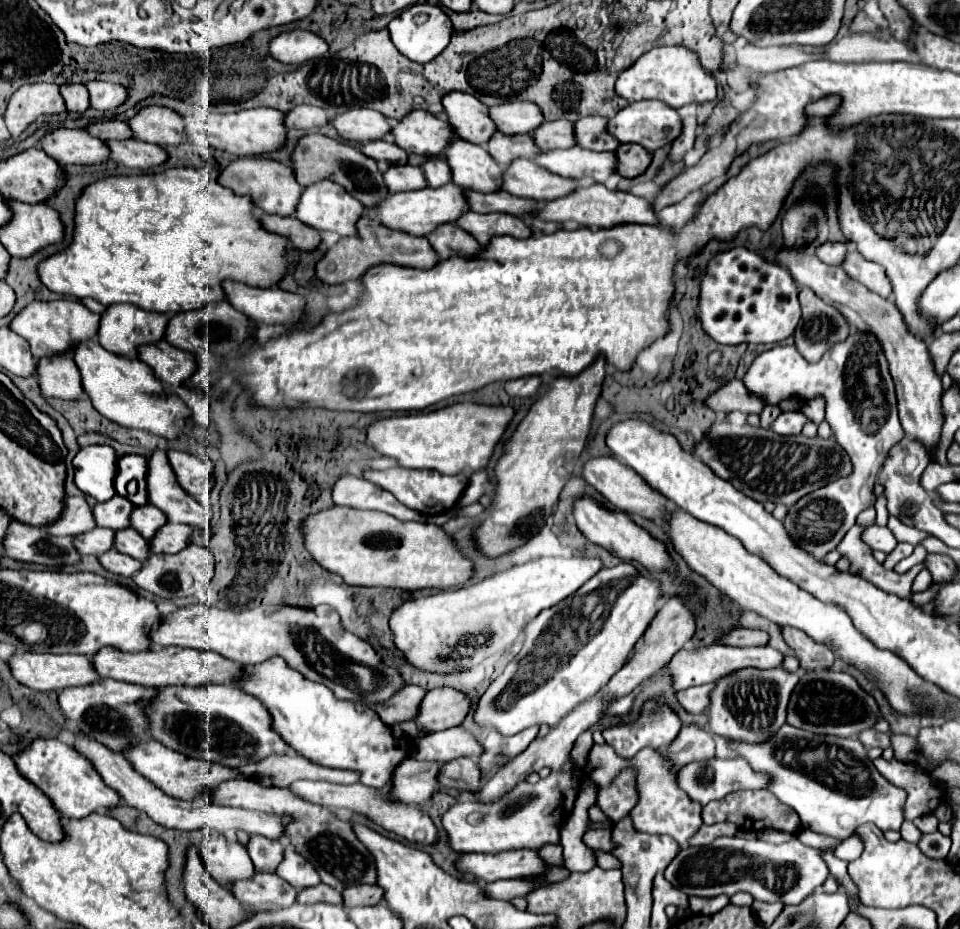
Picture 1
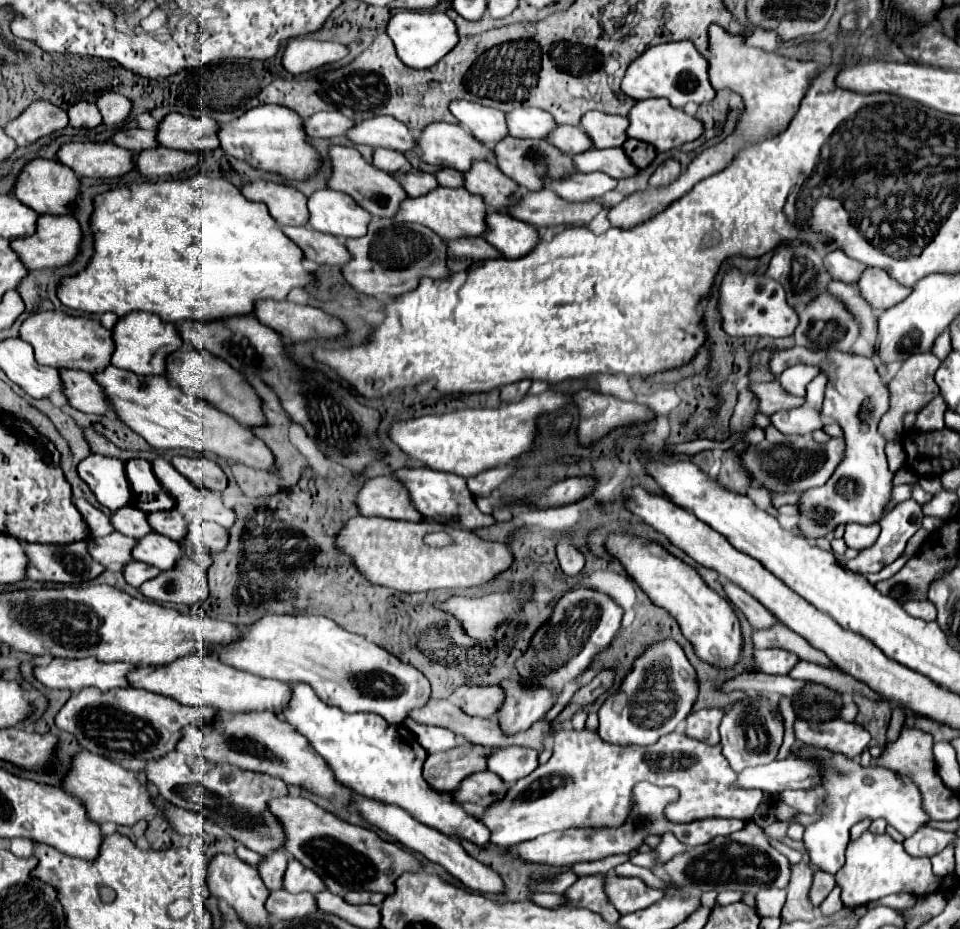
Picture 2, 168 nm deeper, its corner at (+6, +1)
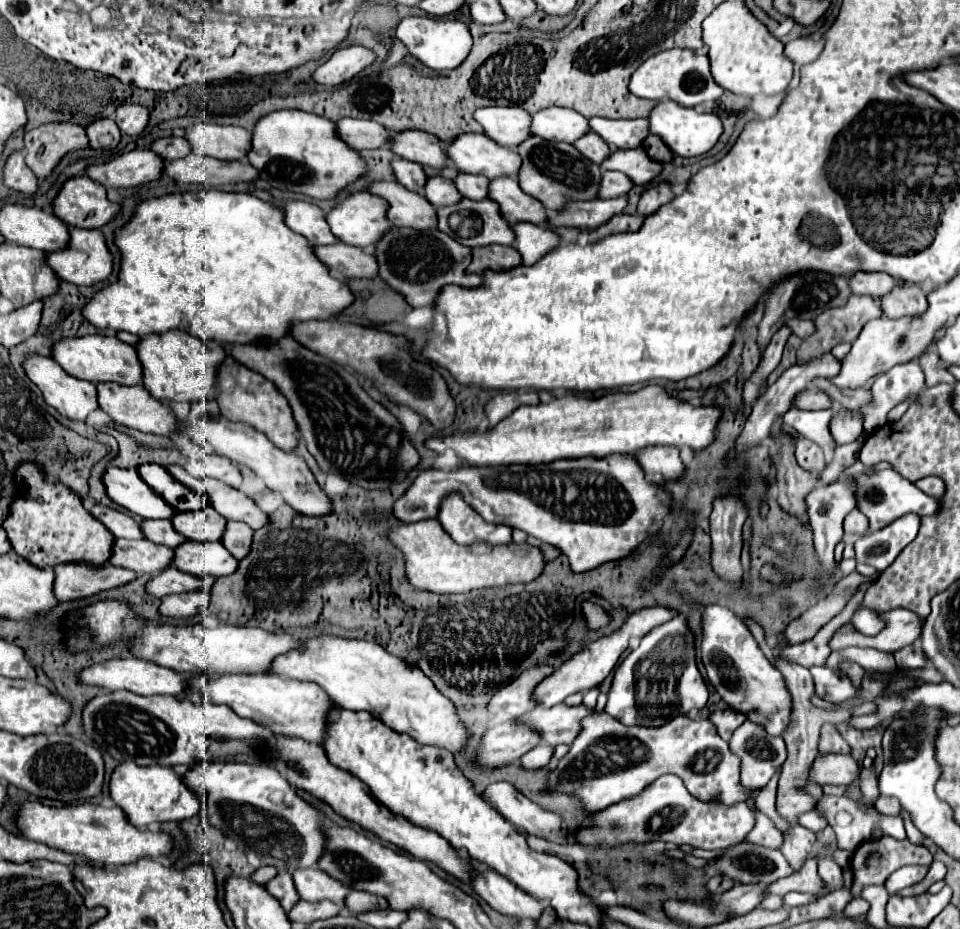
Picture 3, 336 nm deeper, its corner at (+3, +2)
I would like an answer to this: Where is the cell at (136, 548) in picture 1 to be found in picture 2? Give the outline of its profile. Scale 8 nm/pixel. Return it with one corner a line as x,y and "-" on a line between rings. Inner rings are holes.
149,533
137,539
135,547
131,549
131,557
135,561
143,561
151,567
157,567
159,571
167,571
173,567
177,557
183,557
183,549
177,547
177,543
169,537
163,537
159,533

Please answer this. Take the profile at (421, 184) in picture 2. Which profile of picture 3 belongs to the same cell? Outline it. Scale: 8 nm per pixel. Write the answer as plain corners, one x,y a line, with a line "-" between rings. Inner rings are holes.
442,176
428,178
428,182
424,186
424,196
436,208
442,208
442,206
448,206
448,204
456,204
456,202
462,200
462,194
456,190
454,182
446,180

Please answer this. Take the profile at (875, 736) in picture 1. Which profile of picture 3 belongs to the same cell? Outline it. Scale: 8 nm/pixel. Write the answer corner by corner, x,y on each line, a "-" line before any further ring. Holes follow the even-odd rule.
726,707
725,709
715,709
709,714
709,719
716,726
720,737
728,742
733,732
746,720
746,717
734,714
733,710

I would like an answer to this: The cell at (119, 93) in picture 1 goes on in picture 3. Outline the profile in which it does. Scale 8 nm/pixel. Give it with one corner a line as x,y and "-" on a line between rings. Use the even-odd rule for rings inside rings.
124,104
124,106
120,106
120,110
116,110
114,120
124,134
140,136
144,132
144,128
148,126
150,112
140,104

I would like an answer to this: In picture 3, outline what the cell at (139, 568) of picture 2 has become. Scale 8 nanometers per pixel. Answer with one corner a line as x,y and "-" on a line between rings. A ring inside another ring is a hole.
170,566
170,570
164,570
164,574
158,574
148,582
148,594
156,598
164,598
170,594
182,594
182,592
194,592
194,590
212,590
216,578
202,580
190,574
184,574
182,570
176,570

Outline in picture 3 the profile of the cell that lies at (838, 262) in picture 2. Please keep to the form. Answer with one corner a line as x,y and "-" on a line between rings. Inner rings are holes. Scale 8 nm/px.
860,272
854,278
850,278
850,288
854,294
868,294
872,298
882,298
884,294
892,292
900,284
902,280
892,278
890,274
882,274
882,272
876,272
876,274

